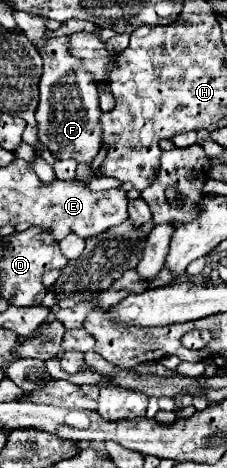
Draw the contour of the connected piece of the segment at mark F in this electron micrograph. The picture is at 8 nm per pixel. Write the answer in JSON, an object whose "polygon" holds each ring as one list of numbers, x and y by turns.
{"polygon":[[66,37,48,39,40,49,44,59,44,73,40,79,40,105,36,109,40,141,58,159,74,159,78,165,90,165,102,147,98,87,90,73,82,69,82,63,68,55]]}

